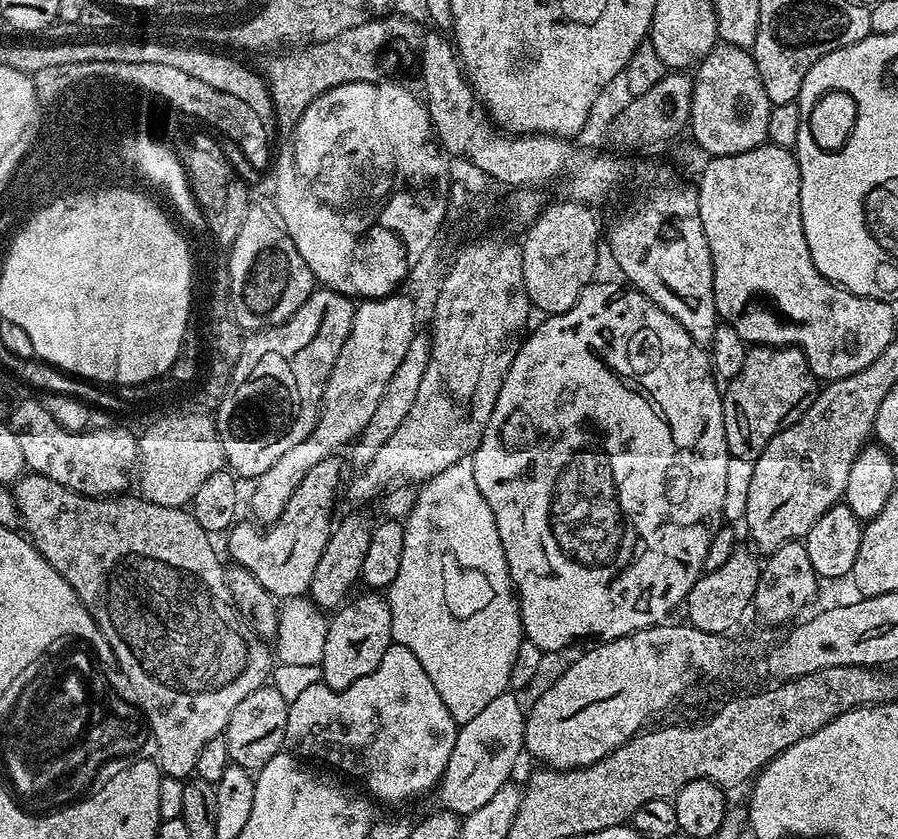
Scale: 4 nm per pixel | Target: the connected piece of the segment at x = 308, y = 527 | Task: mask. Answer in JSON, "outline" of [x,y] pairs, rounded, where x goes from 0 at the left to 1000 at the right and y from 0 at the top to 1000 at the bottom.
{"outline":[[[366,546],[354,551],[354,555],[350,555],[350,560],[341,560],[341,570],[336,570],[336,574],[332,574],[327,589],[323,589],[323,598],[318,598],[318,603],[314,608],[314,613],[304,625],[297,626],[293,631],[294,635],[291,639],[285,639],[286,626],[284,623],[281,626],[264,622],[253,635],[252,642],[254,642],[254,658],[258,662],[257,666],[274,679],[278,679],[278,684],[283,684],[283,689],[287,689],[287,694],[292,694],[292,698],[296,698],[296,703],[302,710],[308,713],[337,712],[343,704],[345,689],[350,689],[350,679],[354,676],[354,665],[359,665],[359,656],[363,656],[363,646],[370,639],[372,628],[370,604],[374,601],[374,590],[378,586],[380,590],[381,586],[376,549],[378,547]]]}

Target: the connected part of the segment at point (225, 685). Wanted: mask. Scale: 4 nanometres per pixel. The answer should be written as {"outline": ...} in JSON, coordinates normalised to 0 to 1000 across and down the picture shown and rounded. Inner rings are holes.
{"outline":[[[28,565],[18,573],[16,590],[22,609],[24,629],[31,642],[47,660],[47,665],[51,665],[51,670],[56,670],[56,675],[60,675],[60,679],[65,679],[65,684],[69,684],[69,689],[78,694],[82,708],[87,708],[87,713],[96,722],[107,745],[111,747],[118,765],[122,765],[125,787],[134,795],[135,803],[143,809],[143,815],[151,828],[150,838],[160,851],[168,886],[169,882],[174,886],[171,905],[177,911],[179,921],[193,930],[210,928],[217,921],[220,899],[225,899],[225,889],[249,876],[252,865],[256,861],[256,851],[261,851],[261,841],[265,841],[265,837],[269,837],[274,827],[283,827],[283,822],[295,819],[297,810],[294,809],[297,808],[303,791],[305,793],[305,782],[300,769],[281,754],[280,746],[272,740],[269,732],[261,722],[261,713],[256,713],[256,703],[249,688],[251,673],[245,672],[245,663],[236,650],[237,640],[229,632],[225,632],[225,627],[220,627],[213,609],[176,603],[151,589],[135,589],[128,594],[92,591],[50,567]]]}

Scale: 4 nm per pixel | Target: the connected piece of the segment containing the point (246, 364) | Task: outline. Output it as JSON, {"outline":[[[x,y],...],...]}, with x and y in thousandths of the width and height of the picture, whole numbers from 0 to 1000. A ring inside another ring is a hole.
{"outline":[[[349,346],[345,355],[341,355],[341,360],[336,360],[336,365],[332,365],[332,369],[318,384],[314,384],[304,391],[291,391],[282,395],[271,406],[267,426],[265,426],[257,446],[257,461],[253,464],[248,472],[244,473],[242,482],[245,483],[242,484],[241,491],[238,490],[241,516],[245,518],[247,536],[249,538],[249,552],[264,569],[271,570],[273,567],[276,574],[284,573],[285,569],[296,565],[296,560],[301,560],[301,555],[305,555],[305,551],[310,551],[310,546],[314,546],[314,541],[318,541],[318,536],[332,532],[332,527],[340,524],[350,513],[352,499],[356,496],[356,480],[359,479],[359,470],[363,465],[363,455],[372,441],[372,431],[376,431],[376,422],[381,422],[381,412],[392,392],[395,373],[393,359],[383,349],[369,346]]]}

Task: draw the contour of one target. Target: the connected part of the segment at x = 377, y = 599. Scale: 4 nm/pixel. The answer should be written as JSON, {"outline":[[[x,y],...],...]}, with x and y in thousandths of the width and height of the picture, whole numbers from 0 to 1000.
{"outline":[[[401,710],[396,716],[384,719],[373,731],[374,734],[364,740],[362,777],[359,790],[359,814],[365,820],[385,822],[385,818],[394,818],[399,808],[408,808],[416,799],[421,799],[421,789],[425,789],[425,779],[438,768],[437,733],[431,714],[423,710]]]}

